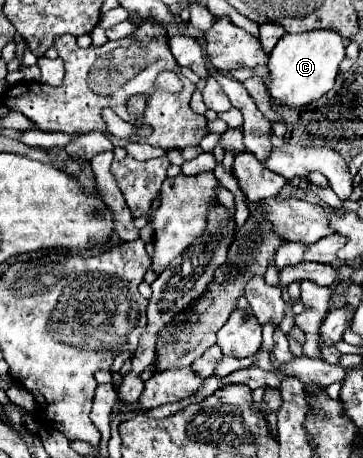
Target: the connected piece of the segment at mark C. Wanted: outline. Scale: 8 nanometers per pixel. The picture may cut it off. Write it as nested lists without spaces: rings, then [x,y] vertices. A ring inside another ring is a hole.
[[[329,29],[299,35],[285,33],[283,39],[279,39],[275,49],[271,51],[267,61],[267,69],[271,75],[269,85],[271,99],[281,103],[283,107],[305,107],[321,99],[325,93],[333,89],[335,77],[339,73],[339,63],[343,59],[345,59],[345,41]]]

